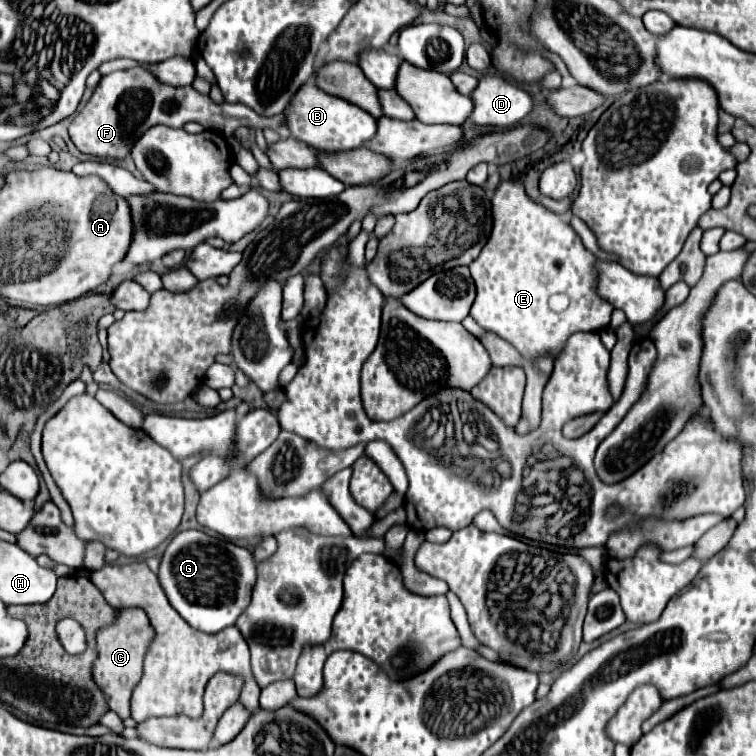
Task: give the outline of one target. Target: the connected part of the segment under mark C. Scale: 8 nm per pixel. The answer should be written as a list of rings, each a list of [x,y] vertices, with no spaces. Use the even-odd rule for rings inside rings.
[[[115,609],[117,619],[99,629],[97,633],[97,659],[95,665],[91,667],[95,683],[103,693],[107,693],[107,703],[109,709],[115,711],[121,719],[129,717],[129,697],[133,687],[139,683],[143,675],[143,653],[147,651],[149,641],[153,639],[153,631],[149,625],[147,615],[143,609]]]

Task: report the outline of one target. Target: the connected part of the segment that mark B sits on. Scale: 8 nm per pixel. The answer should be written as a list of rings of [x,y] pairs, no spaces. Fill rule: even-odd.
[[[315,83],[301,85],[299,93],[295,93],[295,97],[291,99],[291,105],[287,105],[287,109],[283,111],[283,117],[287,117],[287,127],[291,131],[291,137],[319,151],[357,149],[365,141],[369,141],[377,131],[377,123],[367,111],[355,107],[345,99],[323,93]]]

